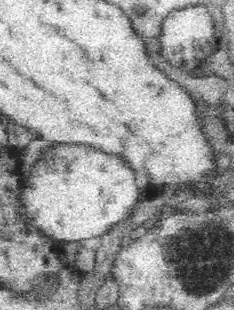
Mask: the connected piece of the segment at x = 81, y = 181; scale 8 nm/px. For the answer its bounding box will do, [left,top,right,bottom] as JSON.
[22,145,142,245]

